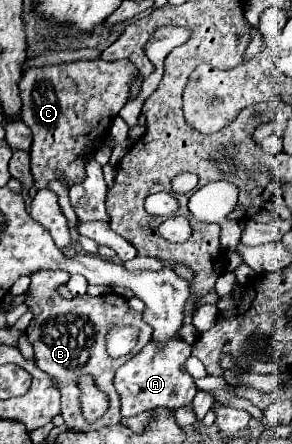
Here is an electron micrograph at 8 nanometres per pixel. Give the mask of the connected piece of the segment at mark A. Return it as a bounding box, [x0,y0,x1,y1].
[115,333,197,417]

